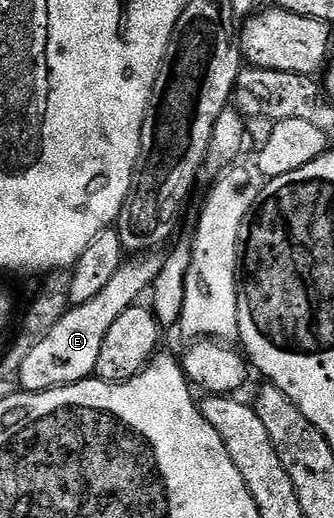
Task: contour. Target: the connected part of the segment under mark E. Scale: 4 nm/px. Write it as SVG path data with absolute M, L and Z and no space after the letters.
M138 254L133 258L127 259L120 270L116 270L112 282L96 294L96 298L90 299L89 302L73 305L32 346L28 353L28 358L20 365L20 370L16 377L16 384L24 392L47 392L53 388L63 388L69 384L78 384L82 380L91 379L96 370L96 358L100 358L100 346L104 346L104 334L108 334L112 322L124 314L124 310L135 307L139 303L138 295L145 293L151 287L160 274L162 265L162 256L150 256L154 254Z

